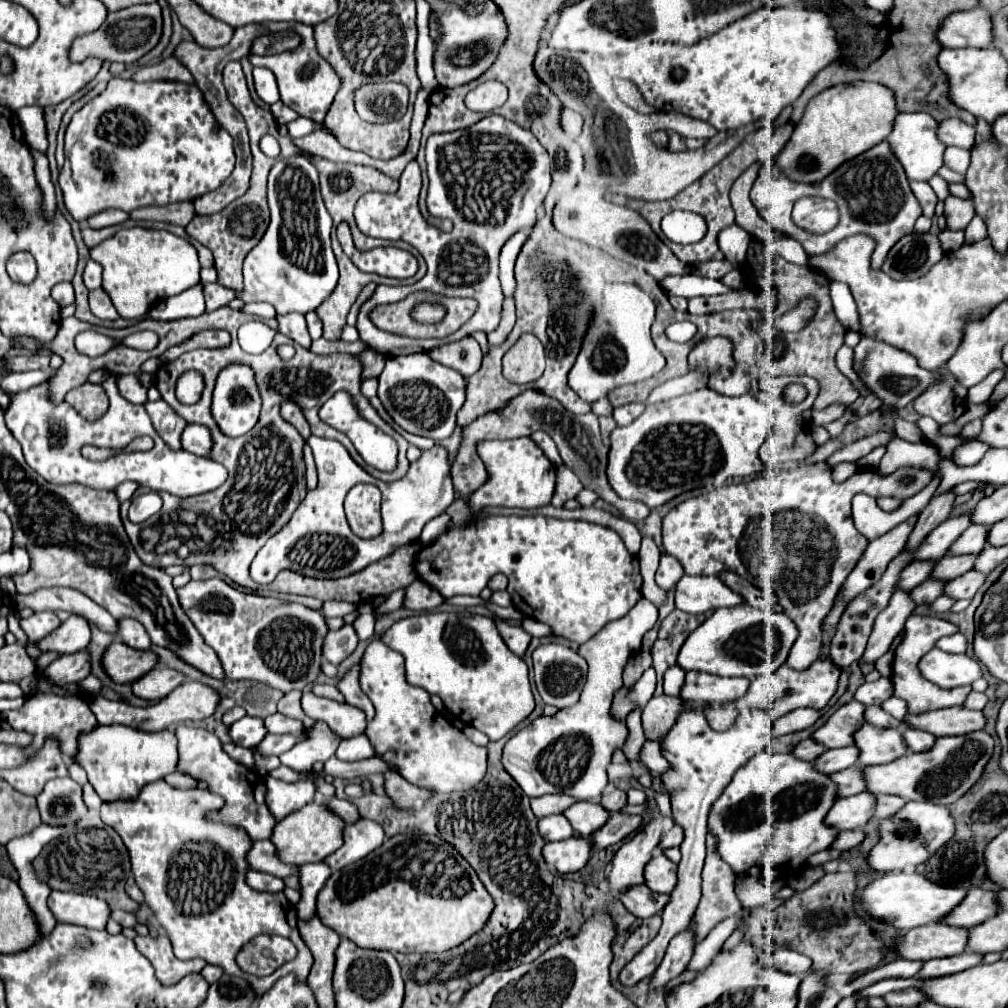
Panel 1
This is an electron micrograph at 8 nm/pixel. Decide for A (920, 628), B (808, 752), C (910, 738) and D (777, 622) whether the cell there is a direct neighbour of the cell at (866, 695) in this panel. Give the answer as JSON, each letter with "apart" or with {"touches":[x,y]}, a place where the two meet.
{"A":{"touches":[892,685]},"B":"apart","C":"apart","D":"apart"}

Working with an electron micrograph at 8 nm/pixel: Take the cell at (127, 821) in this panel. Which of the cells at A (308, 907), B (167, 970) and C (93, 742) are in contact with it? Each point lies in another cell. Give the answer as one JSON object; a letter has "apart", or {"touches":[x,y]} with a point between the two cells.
{"A":{"touches":[296,913]},"B":{"touches":[175,955]},"C":{"touches":[137,796]}}

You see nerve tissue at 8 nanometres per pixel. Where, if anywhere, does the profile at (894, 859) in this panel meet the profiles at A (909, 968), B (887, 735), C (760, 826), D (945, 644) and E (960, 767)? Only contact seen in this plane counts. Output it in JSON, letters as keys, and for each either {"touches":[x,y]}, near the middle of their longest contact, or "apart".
{"A":"apart","B":"apart","C":"apart","D":"apart","E":{"touches":[927,801]}}

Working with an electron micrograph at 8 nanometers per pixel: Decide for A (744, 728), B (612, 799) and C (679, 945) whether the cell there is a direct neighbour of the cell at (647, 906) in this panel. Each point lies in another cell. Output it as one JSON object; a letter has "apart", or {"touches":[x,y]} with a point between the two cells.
{"A":{"touches":[666,903]},"B":"apart","C":"apart"}

